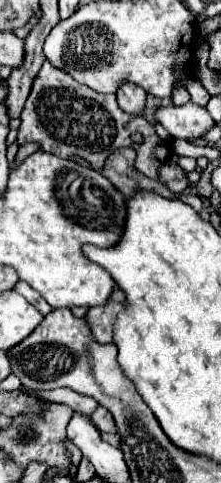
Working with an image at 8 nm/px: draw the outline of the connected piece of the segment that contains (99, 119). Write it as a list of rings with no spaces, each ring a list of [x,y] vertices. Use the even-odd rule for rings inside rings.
[[[44,62],[42,70],[38,72],[20,120],[22,122],[16,140],[18,146],[36,142],[44,152],[66,160],[78,156],[96,170],[104,168],[104,162],[112,152],[130,146],[136,150],[136,170],[152,180],[158,180],[160,166],[172,156],[172,144],[162,140],[148,120],[144,120],[142,116],[134,118],[124,114],[118,108],[114,94],[102,96],[92,88],[86,88],[84,84],[76,84],[72,76],[68,76],[64,70],[54,68],[50,62]],[[132,132],[140,132],[144,136],[144,144],[134,144],[130,140]]]

